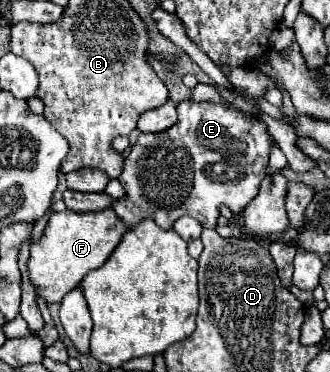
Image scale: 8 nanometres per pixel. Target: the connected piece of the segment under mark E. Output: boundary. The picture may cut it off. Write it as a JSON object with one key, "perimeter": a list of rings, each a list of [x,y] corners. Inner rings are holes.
{"perimeter":[[[180,102],[178,122],[170,130],[160,134],[140,134],[138,142],[132,146],[118,178],[126,190],[126,196],[112,202],[112,210],[128,228],[150,216],[160,228],[168,230],[180,216],[186,214],[196,218],[202,226],[214,228],[220,216],[218,208],[222,204],[226,204],[234,214],[240,214],[244,206],[258,194],[260,182],[266,178],[264,170],[268,166],[272,142],[274,140],[268,134],[268,128],[256,114],[246,114],[214,102]]]}

